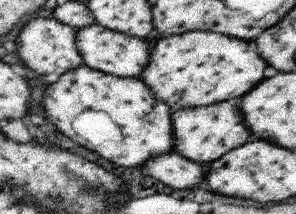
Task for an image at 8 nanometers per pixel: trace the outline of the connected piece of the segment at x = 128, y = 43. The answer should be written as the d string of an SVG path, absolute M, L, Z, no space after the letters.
M97 22L77 30L77 48L88 67L118 77L141 76L151 59L151 47L146 40L105 28Z

